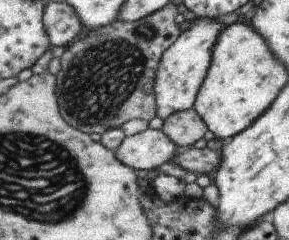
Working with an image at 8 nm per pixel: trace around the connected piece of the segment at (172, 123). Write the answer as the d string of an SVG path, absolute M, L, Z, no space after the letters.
M192 107L168 117L164 121L162 129L176 145L191 147L208 133L209 127L203 117L200 117L196 108Z

